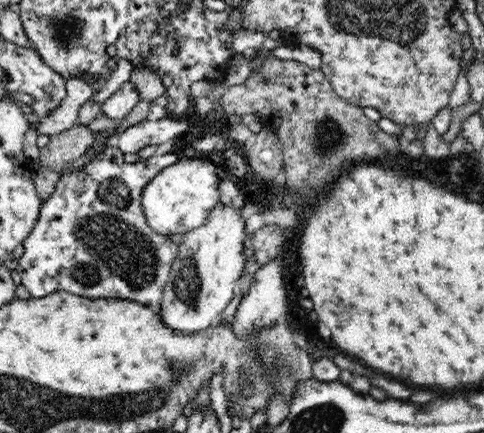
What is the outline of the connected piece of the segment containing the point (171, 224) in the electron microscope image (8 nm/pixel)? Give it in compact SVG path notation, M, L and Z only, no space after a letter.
M183 153L182 161L160 171L142 191L141 206L148 226L158 234L185 234L206 223L210 210L220 202L218 168L214 162L200 161L196 155Z

